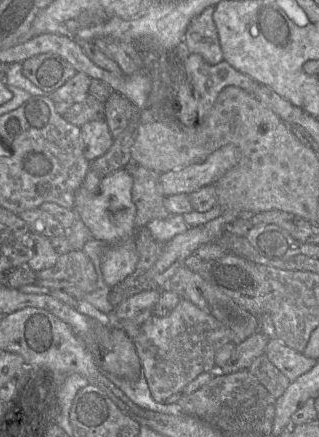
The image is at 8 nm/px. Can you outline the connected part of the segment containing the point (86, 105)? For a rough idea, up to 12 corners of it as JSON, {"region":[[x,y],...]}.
{"region":[[90,93],[79,103],[57,102],[55,110],[78,127],[105,119],[104,103]]}

